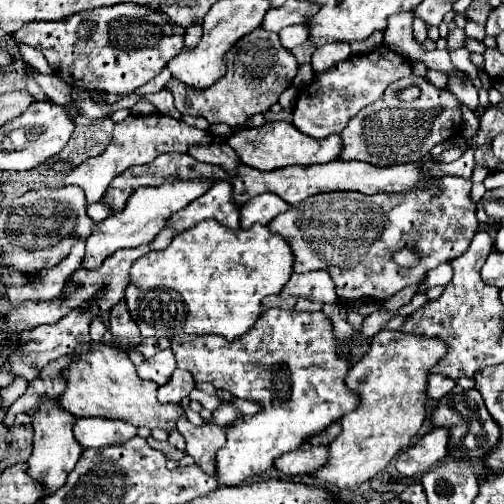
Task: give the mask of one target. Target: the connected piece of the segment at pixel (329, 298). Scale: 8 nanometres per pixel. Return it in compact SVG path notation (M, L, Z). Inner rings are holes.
M324 270L318 272L306 272L306 274L292 274L288 284L280 292L282 298L288 296L298 296L298 298L312 298L322 304L336 302L336 292L334 292L334 282L330 274Z

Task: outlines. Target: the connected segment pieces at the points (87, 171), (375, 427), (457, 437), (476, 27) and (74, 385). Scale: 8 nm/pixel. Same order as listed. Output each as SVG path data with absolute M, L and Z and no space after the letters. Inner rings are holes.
M130 114L126 120L114 126L114 138L108 144L108 148L100 156L88 158L80 166L72 168L72 172L68 172L66 178L62 180L62 186L80 186L88 198L88 204L92 204L104 196L112 178L116 178L116 174L122 174L126 168L148 164L158 154L164 154L164 152L186 152L190 146L206 144L206 142L208 142L208 132L192 128L182 120L174 120L172 116Z
M378 332L370 350L354 364L344 384L360 394L360 406L340 418L342 432L328 444L328 462L308 476L338 490L360 486L386 468L398 454L408 450L426 418L426 380L430 368L446 354L438 338L414 336L404 332Z
M456 386L454 390L450 390L444 398L438 400L438 406L432 410L432 426L434 428L446 428L448 430L448 456L454 460L466 460L466 462L474 462L474 468L480 468L478 462L484 454L488 454L492 450L492 446L498 442L500 438L500 428L498 424L492 420L492 416L488 414L484 400L480 396L478 390L462 390L460 386Z
M466 22L466 26L464 26L464 30L466 30L466 36L468 38L472 38L472 40L484 40L484 36L486 36L486 32L484 32L484 26L480 26L480 24L476 24L476 22Z
M102 342L80 344L72 352L72 360L62 370L62 376L66 378L66 390L60 394L58 404L78 418L112 418L130 422L134 426L162 428L166 432L176 428L176 418L182 412L180 406L160 404L156 400L158 384L150 380L140 380L136 374L136 366L130 362L128 354L118 348L110 348Z

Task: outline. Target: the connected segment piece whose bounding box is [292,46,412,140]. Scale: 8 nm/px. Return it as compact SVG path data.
M378 46L368 54L352 56L348 58L348 62L340 62L332 66L328 72L316 74L314 82L300 90L292 124L302 134L316 140L328 138L332 134L340 134L340 130L344 130L344 126L352 116L356 116L364 106L382 98L384 90L392 82L400 80L410 72L412 72L410 62L386 46Z

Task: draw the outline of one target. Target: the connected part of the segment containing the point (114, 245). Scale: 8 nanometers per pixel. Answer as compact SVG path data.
M178 180L176 184L166 182L162 186L148 186L148 188L136 190L130 196L130 200L128 200L128 204L126 204L126 208L122 212L112 214L106 220L102 220L100 224L96 224L96 230L92 230L92 236L88 236L88 240L86 240L86 254L82 258L82 268L96 270L116 250L120 250L120 248L136 248L140 244L152 242L152 238L164 228L166 220L174 212L178 212L188 202L202 196L210 186L212 186L212 180L202 180L202 182L200 180Z

